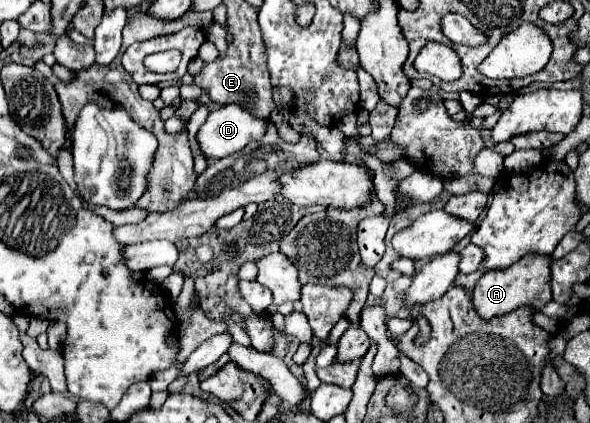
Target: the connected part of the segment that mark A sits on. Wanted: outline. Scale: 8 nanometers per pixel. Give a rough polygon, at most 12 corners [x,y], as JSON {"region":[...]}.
{"region":[[550,257],[486,271],[472,307],[490,321],[550,301]]}

